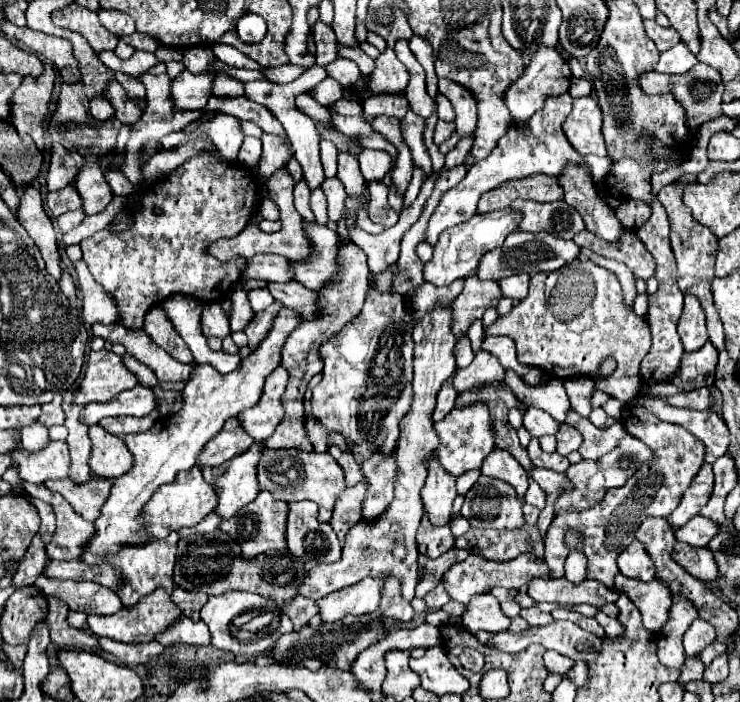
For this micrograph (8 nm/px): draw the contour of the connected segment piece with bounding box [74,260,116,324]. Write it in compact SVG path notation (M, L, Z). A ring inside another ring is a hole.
M84 260L76 262L78 272L78 286L82 298L82 316L88 324L104 322L112 324L116 320L116 302L112 302L112 294L108 294L90 274Z

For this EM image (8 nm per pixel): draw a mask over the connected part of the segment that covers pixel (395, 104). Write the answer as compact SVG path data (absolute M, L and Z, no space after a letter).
M380 94L364 100L362 108L368 116L387 115L401 120L408 112L408 100L404 94Z

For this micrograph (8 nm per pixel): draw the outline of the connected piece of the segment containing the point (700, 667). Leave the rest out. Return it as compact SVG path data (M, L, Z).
M686 656L684 666L682 666L682 674L678 678L678 684L684 686L690 680L700 680L702 672L704 672L704 664L700 662L700 658L698 656Z

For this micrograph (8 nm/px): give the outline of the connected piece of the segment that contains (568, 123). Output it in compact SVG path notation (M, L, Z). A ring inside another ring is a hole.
M592 96L576 98L570 116L564 120L564 134L580 156L606 156L600 126L602 114L598 102Z

